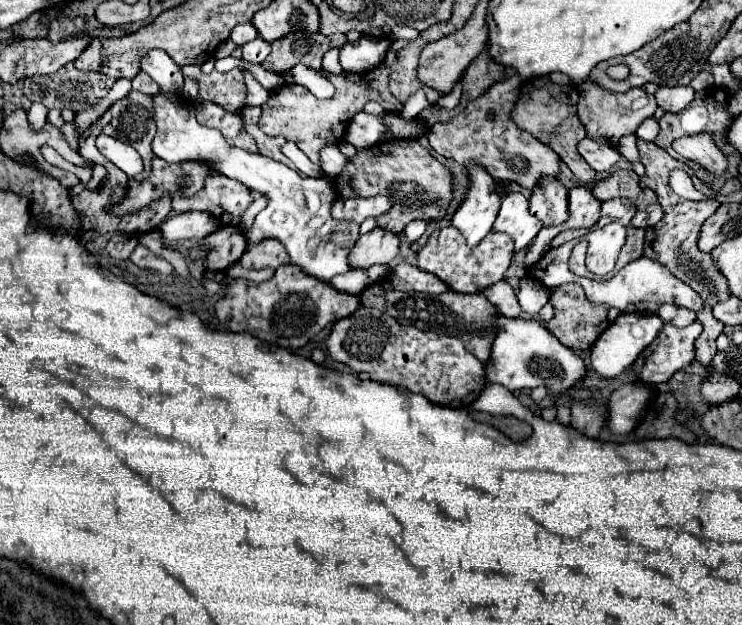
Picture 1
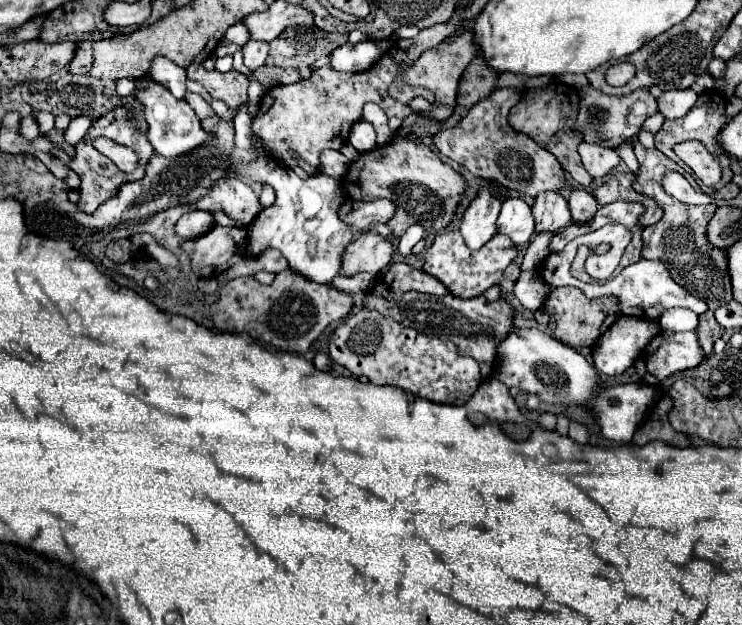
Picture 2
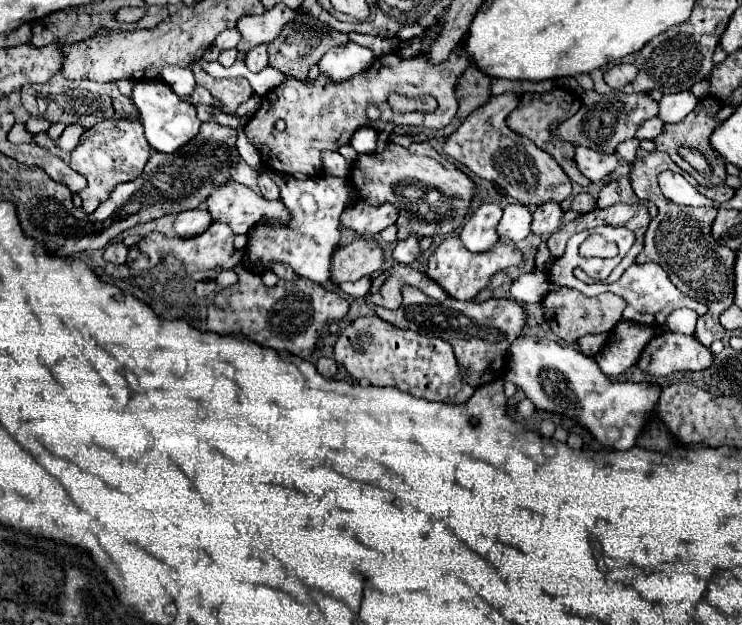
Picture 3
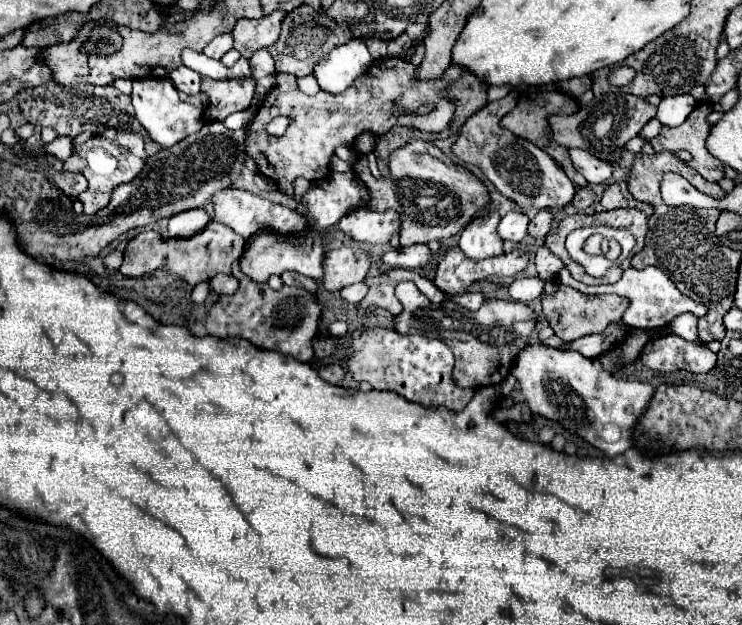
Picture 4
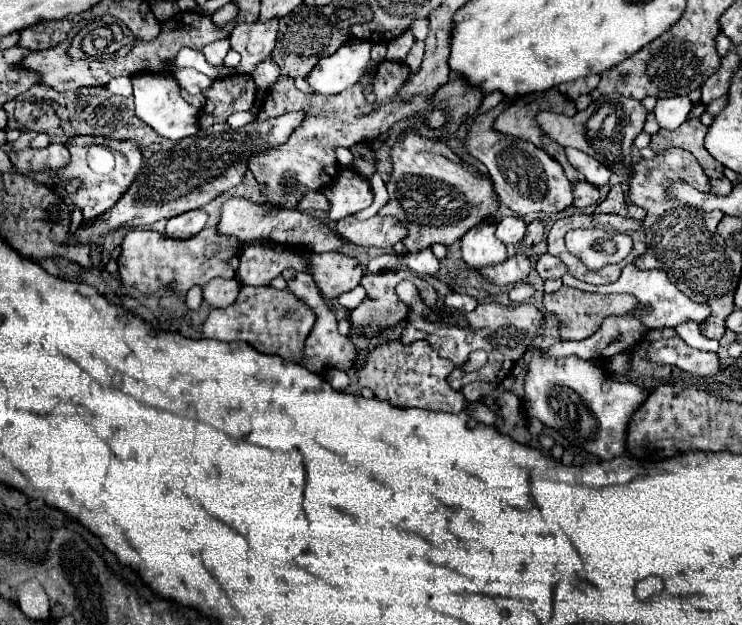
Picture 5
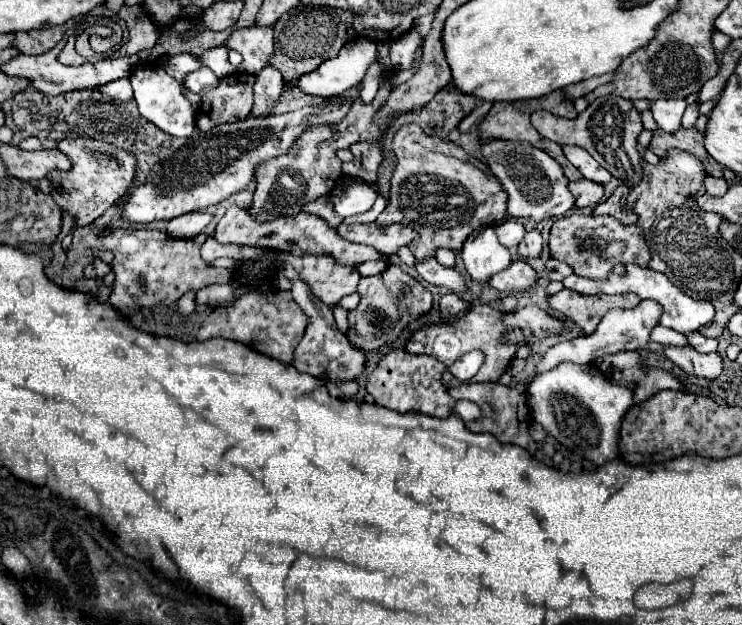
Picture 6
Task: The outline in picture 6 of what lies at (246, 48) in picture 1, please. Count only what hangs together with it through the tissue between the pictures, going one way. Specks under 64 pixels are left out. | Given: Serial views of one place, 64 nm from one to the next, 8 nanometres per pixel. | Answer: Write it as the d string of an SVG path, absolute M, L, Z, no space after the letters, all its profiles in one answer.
M262 68L256 74L256 84L254 84L254 108L252 116L268 116L272 108L278 104L280 94L284 88L284 78L276 68Z

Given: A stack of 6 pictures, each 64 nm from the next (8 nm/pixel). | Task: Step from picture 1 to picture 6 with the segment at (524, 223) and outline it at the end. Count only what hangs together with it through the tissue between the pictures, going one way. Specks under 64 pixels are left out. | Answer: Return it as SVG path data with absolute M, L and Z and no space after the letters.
M508 218L508 220L500 222L500 224L496 224L494 230L496 230L496 234L498 234L502 246L506 246L506 248L518 246L518 244L522 242L524 234L526 234L524 224L522 224L520 220L516 220L516 218Z

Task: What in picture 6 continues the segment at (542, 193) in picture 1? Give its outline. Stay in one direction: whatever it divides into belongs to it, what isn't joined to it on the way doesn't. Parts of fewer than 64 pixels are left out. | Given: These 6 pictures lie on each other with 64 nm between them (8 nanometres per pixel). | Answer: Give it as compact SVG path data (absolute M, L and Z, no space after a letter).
M532 230L524 236L522 244L518 246L518 258L526 260L526 258L538 258L542 252L542 236L538 230Z

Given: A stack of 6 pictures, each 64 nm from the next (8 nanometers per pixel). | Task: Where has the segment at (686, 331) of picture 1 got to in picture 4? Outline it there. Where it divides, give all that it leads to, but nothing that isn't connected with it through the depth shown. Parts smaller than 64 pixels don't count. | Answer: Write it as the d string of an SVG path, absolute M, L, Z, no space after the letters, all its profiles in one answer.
M668 334L656 340L648 340L640 354L642 362L660 372L688 370L694 374L706 374L716 366L716 354L700 344L686 342L676 334Z

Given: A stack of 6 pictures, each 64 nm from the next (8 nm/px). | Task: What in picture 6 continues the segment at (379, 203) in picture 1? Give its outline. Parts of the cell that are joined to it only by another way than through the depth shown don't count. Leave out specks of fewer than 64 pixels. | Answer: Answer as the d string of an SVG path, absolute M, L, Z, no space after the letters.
M376 222L372 224L340 224L338 234L356 244L366 244L380 250L386 256L394 256L398 248L408 246L418 238L418 232L404 224L392 224L388 228L380 228Z

